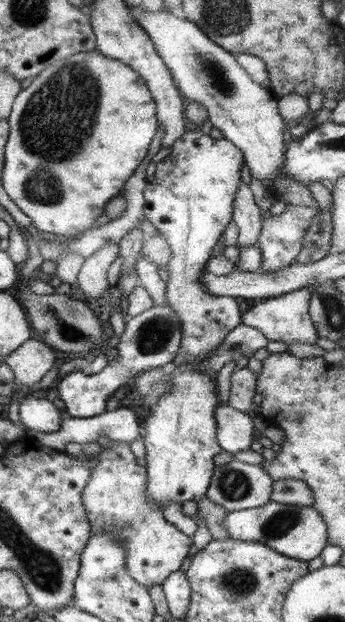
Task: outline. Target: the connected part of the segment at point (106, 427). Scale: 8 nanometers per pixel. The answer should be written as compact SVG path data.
M120 406L89 418L64 417L60 421L60 429L54 433L40 433L28 429L25 433L46 447L64 452L66 442L76 442L83 446L88 442L96 442L99 435L112 442L130 443L139 437L139 426L134 412Z

